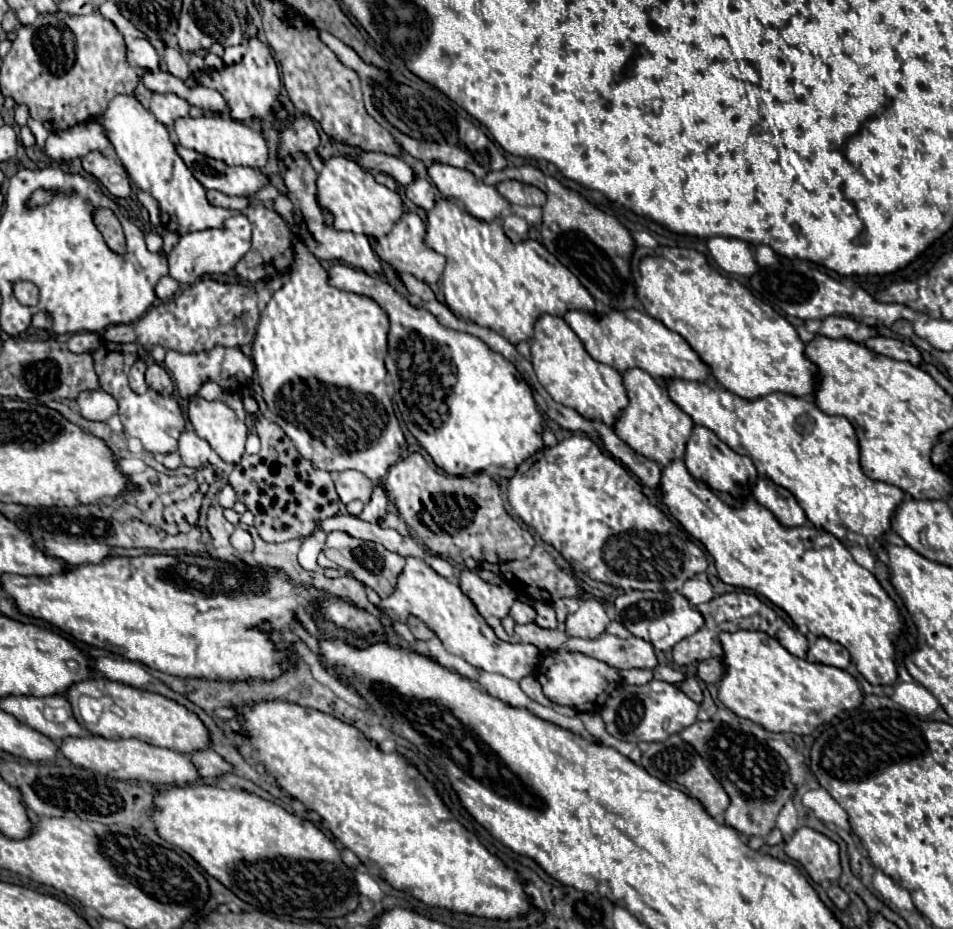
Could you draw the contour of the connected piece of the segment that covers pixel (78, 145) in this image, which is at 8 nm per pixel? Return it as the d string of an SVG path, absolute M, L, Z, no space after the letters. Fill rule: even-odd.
M90 120L62 132L52 132L40 150L50 160L70 162L74 158L84 158L92 150L110 154L112 142L108 138L108 130L100 122Z

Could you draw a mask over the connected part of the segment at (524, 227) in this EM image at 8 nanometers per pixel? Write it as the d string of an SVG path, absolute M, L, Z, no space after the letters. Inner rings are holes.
M506 216L502 220L502 226L512 242L522 242L528 238L528 222L520 216Z

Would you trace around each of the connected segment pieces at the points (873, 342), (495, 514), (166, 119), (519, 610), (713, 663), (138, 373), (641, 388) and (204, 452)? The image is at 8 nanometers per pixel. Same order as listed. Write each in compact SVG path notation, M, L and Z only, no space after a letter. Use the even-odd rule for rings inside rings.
M880 336L880 338L870 338L866 344L868 344L868 348L872 348L874 352L884 354L884 356L888 356L888 358L906 360L906 362L910 362L910 364L914 364L914 366L920 366L920 364L922 364L920 352L918 352L912 344L906 344L906 342L898 340L898 338L884 338L884 336Z
M410 454L406 460L398 460L388 470L384 488L390 500L396 504L398 512L404 512L404 518L410 518L406 516L410 514L410 508L418 514L426 510L432 516L432 520L438 524L438 528L450 534L454 544L478 562L486 560L486 562L500 564L508 560L522 560L530 556L536 544L532 534L522 526L518 526L518 522L512 516L508 516L500 498L498 484L486 474L474 474L472 478L442 476L436 470L432 470L420 454Z
M152 94L150 112L164 126L172 126L178 118L188 116L188 110L190 110L190 104L176 94Z
M518 600L518 602L514 602L512 608L510 608L510 616L514 618L516 624L528 624L528 622L532 622L532 620L536 618L536 612L534 612L532 606L528 606L526 602Z
M718 658L702 660L702 662L698 662L698 668L696 668L698 678L704 680L704 682L718 682L722 672L724 672L724 670L720 670L720 660L718 660Z
M136 360L128 378L130 378L130 386L136 394L144 394L148 390L148 384L144 380L144 372L146 372L146 362L144 360Z
M630 368L622 374L622 382L628 394L628 406L620 412L614 422L616 434L638 454L666 466L674 458L684 458L684 446L688 442L688 434L694 428L692 418L688 418L670 398L660 390L660 384L644 370Z
M184 432L180 436L180 442L178 442L178 452L182 456L184 466L200 468L200 466L204 466L208 462L208 458L212 454L212 448L196 432Z

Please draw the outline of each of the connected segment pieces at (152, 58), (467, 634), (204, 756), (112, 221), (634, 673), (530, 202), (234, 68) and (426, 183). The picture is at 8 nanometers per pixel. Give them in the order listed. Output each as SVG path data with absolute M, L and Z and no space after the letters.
M136 38L128 44L128 52L126 52L126 60L130 66L134 68L144 68L150 72L158 72L158 54L154 50L154 46L148 40Z
M406 558L406 568L398 578L398 586L394 594L380 602L378 610L390 618L394 624L406 622L410 616L420 618L444 644L446 652L456 654L470 662L476 668L484 668L486 672L496 672L512 680L520 680L524 676L532 676L536 662L540 660L540 652L532 648L528 654L528 644L504 642L494 630L486 624L486 620L478 614L472 600L462 594L462 590L448 582L444 576L436 574L424 560Z
M196 750L190 754L192 764L196 766L200 776L220 776L230 772L230 764L226 760L222 760L214 750Z
M98 208L94 212L94 224L102 232L106 244L112 250L122 252L122 248L124 248L124 232L122 232L122 226L120 226L118 218L114 216L114 212L108 210L108 208Z
M620 670L618 672L626 684L644 684L652 680L652 670Z
M504 180L496 186L496 190L510 202L520 206L542 206L546 202L546 194L536 186L518 182L518 180Z
M252 38L248 44L248 52L238 64L224 66L224 68L206 68L200 72L194 72L194 84L206 86L212 90L218 90L226 100L226 114L240 122L262 122L266 116L274 114L280 106L278 96L282 90L280 72L276 66L276 60L270 52L270 48L260 42L258 38Z
M418 174L414 176L414 180L410 184L406 184L404 188L406 192L406 198L412 200L416 206L424 208L424 210L430 210L434 206L434 200L436 200L436 188L432 186L432 182L428 178L420 178Z

